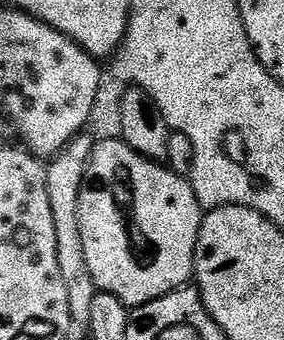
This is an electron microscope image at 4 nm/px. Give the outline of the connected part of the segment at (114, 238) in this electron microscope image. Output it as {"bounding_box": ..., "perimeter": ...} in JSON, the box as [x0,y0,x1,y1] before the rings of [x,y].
{"bounding_box":[80,138,204,310],"perimeter":[[[121,138],[99,139],[90,155],[80,190],[80,238],[84,242],[84,259],[88,261],[94,285],[120,298],[130,310],[187,287],[194,274],[194,255],[204,209],[189,179],[162,167],[166,166],[141,156]]]}

